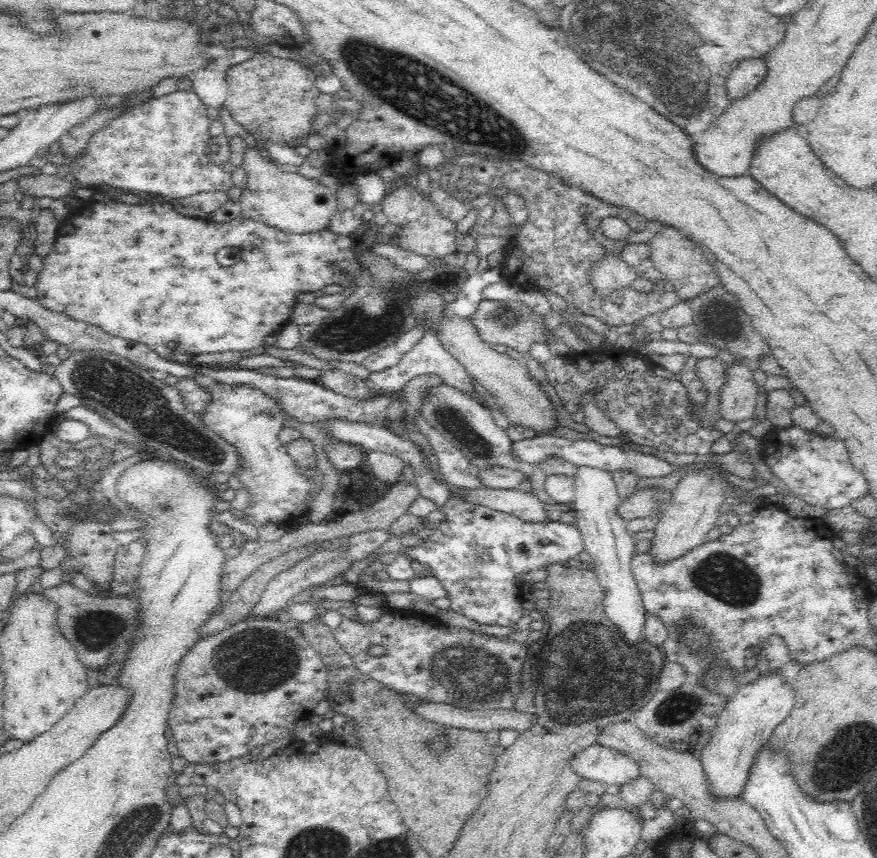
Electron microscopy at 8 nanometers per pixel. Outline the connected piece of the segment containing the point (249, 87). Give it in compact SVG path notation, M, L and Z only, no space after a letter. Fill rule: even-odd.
M263 52L260 56L264 58L250 58L226 71L229 91L222 107L253 136L255 148L266 154L265 146L269 142L286 146L298 137L307 135L317 115L314 98L318 96L319 91L314 83L319 73L315 67L276 57L268 52Z

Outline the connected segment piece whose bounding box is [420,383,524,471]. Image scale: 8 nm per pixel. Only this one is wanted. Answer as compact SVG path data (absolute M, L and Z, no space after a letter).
M444 383L427 388L424 394L420 414L472 464L476 464L479 469L498 465L520 471L520 464L524 464L524 461L520 461L514 455L513 441L506 435L504 429L494 423L487 406L482 406L462 391Z

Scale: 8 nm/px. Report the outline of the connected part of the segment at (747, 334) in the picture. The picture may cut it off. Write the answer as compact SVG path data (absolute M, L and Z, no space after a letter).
M722 283L705 290L694 296L690 300L692 311L694 311L694 321L700 330L701 340L704 344L709 344L715 347L726 348L735 356L743 356L752 362L764 354L771 354L770 346L760 336L759 332L752 325L750 316L744 312L738 300L732 296Z

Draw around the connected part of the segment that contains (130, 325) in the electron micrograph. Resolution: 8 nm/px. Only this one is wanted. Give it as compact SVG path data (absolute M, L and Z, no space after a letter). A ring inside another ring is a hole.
M88 200L86 202L80 202L78 206L72 210L72 212L69 212L68 215L62 220L61 222L62 226L60 229L58 229L58 234L56 236L56 242L54 242L54 248L52 248L52 251L47 255L42 257L42 272L38 272L37 274L37 281L34 287L37 290L37 297L36 300L39 301L39 303L43 306L43 308L46 308L47 310L50 310L51 312L56 312L57 314L64 314L65 316L68 316L69 318L72 318L73 320L76 320L78 322L84 322L85 324L92 324L93 326L96 326L98 328L102 328L104 332L107 332L109 335L112 336L119 336L121 339L131 340L132 342L142 342L142 344L148 344L148 348L151 348L154 350L154 352L157 352L162 358L168 359L172 358L175 353L182 353L186 354L187 352L192 353L193 355L198 354L206 354L209 352L224 352L227 350L238 350L238 352L242 350L250 350L251 348L256 348L258 346L263 346L264 344L264 338L266 336L275 335L278 334L282 329L285 328L285 325L288 324L288 321L291 316L291 309L293 308L294 304L296 304L296 294L299 292L316 292L322 290L324 286L328 286L328 284L342 284L342 286L350 286L350 278L360 278L360 274L364 272L364 270L361 268L361 264L358 261L357 254L355 251L355 240L352 236L349 235L340 235L333 233L330 230L323 230L318 232L309 232L306 234L294 234L294 233L288 233L284 232L281 229L277 229L274 227L267 226L263 223L255 222L254 220L245 218L245 217L239 217L235 220L232 220L228 223L218 223L212 221L210 222L210 219L201 220L200 218L190 217L190 216L183 216L181 212L177 211L170 202L167 202L166 204L155 204L152 202L147 202L145 204L122 204L122 202L118 201L111 201L108 203L102 203L97 202L93 200ZM224 246L242 246L240 248L240 262L236 262L234 266L220 266L218 262L216 262L216 252L220 250L220 248L224 248ZM168 342L178 342L178 348L176 348L176 352L174 350L168 350L166 348L166 344Z

